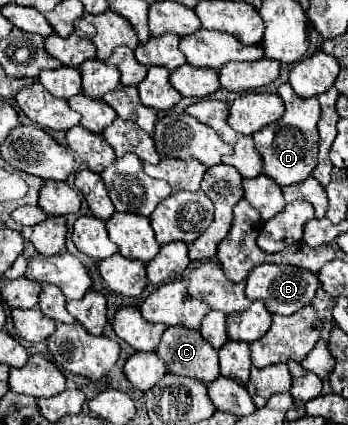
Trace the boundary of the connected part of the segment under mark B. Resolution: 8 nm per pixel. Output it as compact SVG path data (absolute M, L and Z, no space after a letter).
M260 264L252 268L252 274L246 280L246 296L250 300L262 300L272 314L294 314L312 302L318 290L318 276L310 270L288 266L288 264Z

